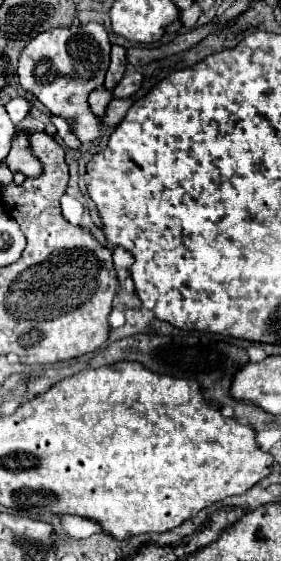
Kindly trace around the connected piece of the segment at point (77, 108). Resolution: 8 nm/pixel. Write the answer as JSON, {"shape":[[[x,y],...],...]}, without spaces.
{"shape":[[[98,23],[80,27],[48,29],[36,35],[20,53],[18,79],[20,85],[38,97],[38,101],[56,117],[62,117],[80,143],[94,143],[102,137],[110,137],[114,127],[104,125],[90,109],[88,95],[104,85],[104,75],[110,65],[110,41],[108,33]]]}

